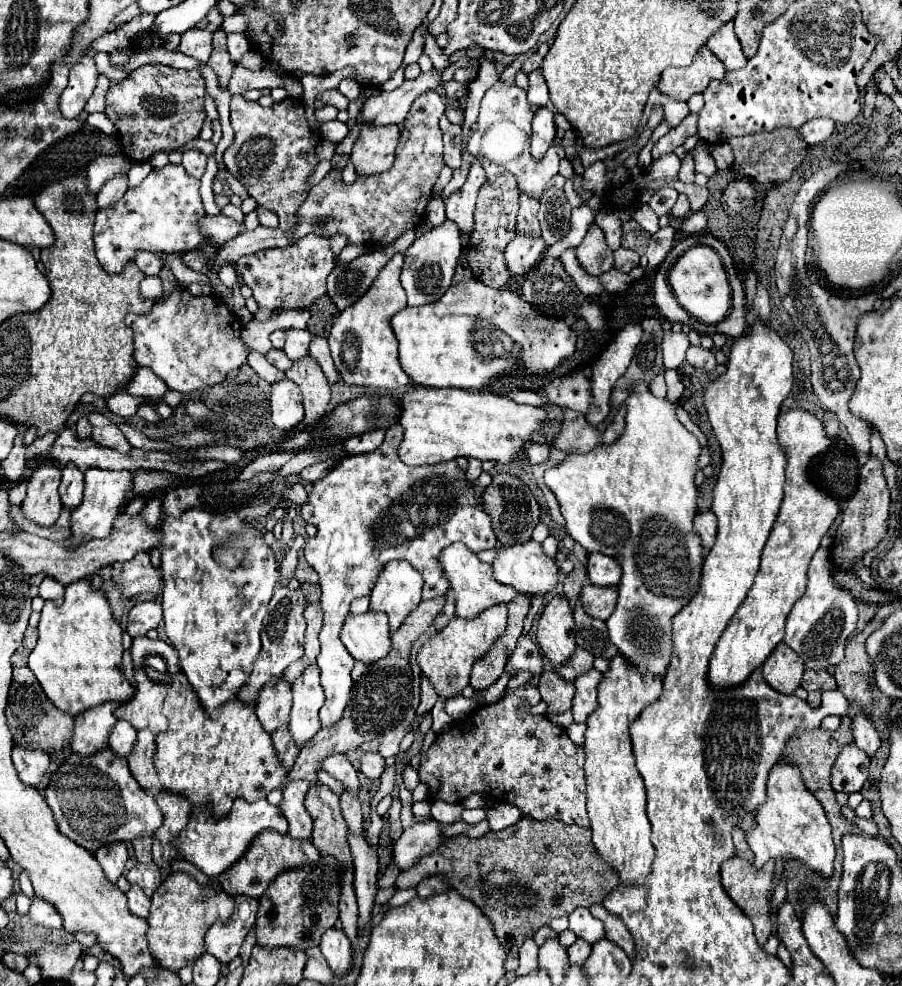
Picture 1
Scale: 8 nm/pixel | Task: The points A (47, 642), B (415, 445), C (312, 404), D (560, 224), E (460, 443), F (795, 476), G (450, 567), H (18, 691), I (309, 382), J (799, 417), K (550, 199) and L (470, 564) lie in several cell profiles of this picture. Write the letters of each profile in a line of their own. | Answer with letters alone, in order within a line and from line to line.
A
B E
C I
D K
F J
G L
H

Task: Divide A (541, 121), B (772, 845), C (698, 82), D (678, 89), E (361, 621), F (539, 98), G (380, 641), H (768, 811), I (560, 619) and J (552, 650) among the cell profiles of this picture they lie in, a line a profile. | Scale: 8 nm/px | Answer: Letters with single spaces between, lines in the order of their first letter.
A
B H
C D
E G
F
I J

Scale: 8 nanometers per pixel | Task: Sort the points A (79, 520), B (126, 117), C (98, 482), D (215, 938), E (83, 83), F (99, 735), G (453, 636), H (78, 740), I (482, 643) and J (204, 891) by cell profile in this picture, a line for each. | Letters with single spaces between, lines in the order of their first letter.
A C
B
D
E
F H
G I
J

